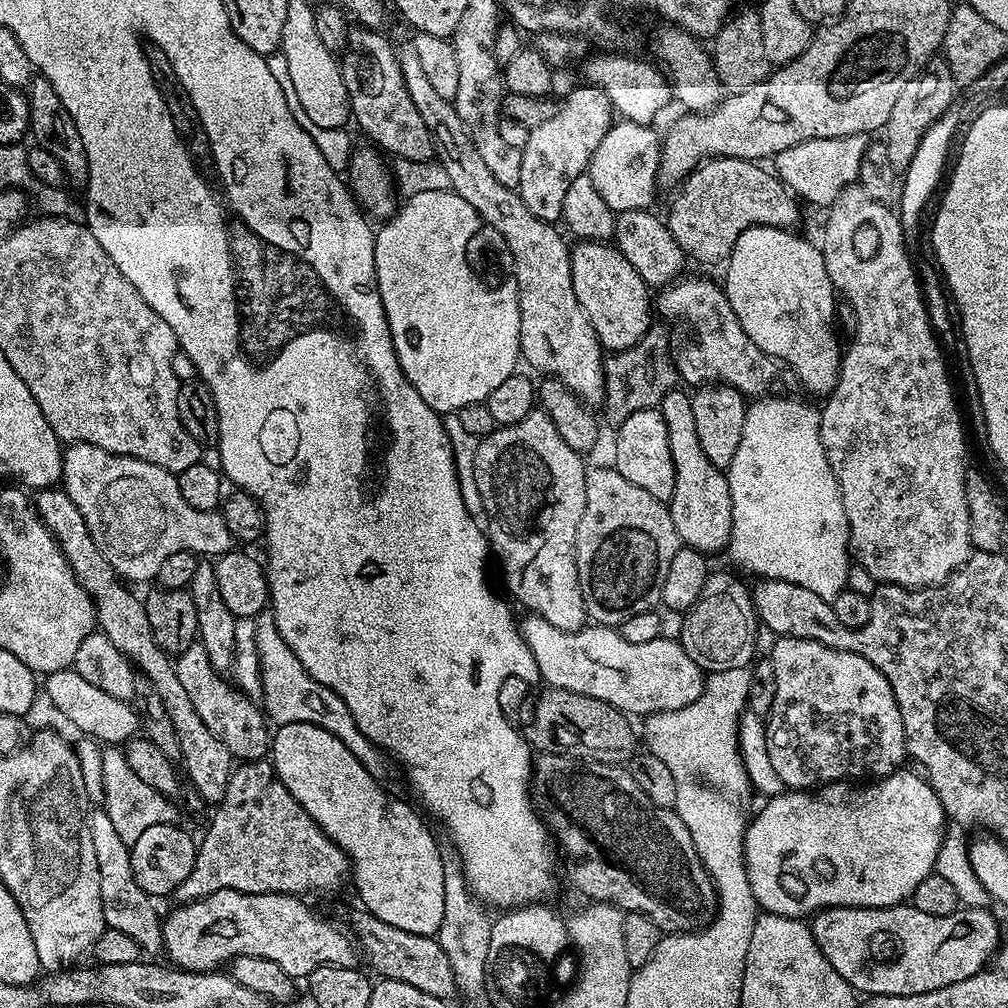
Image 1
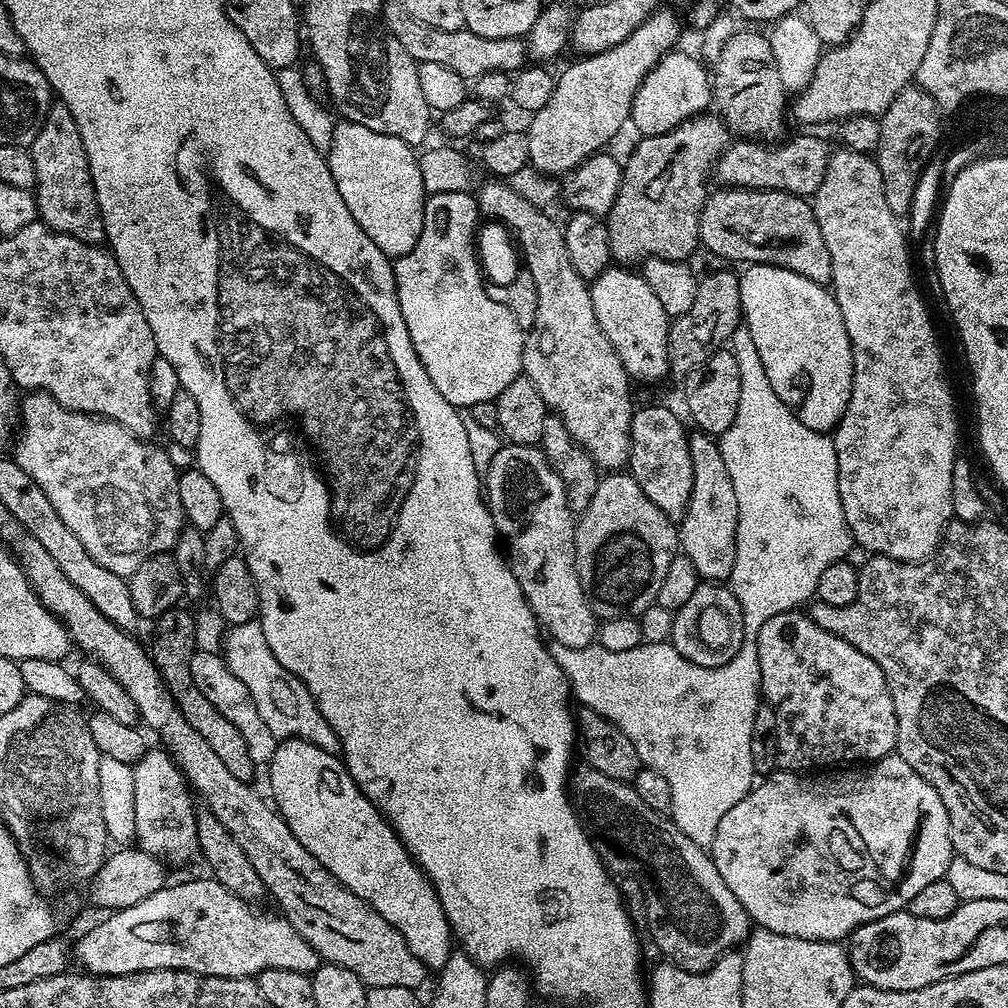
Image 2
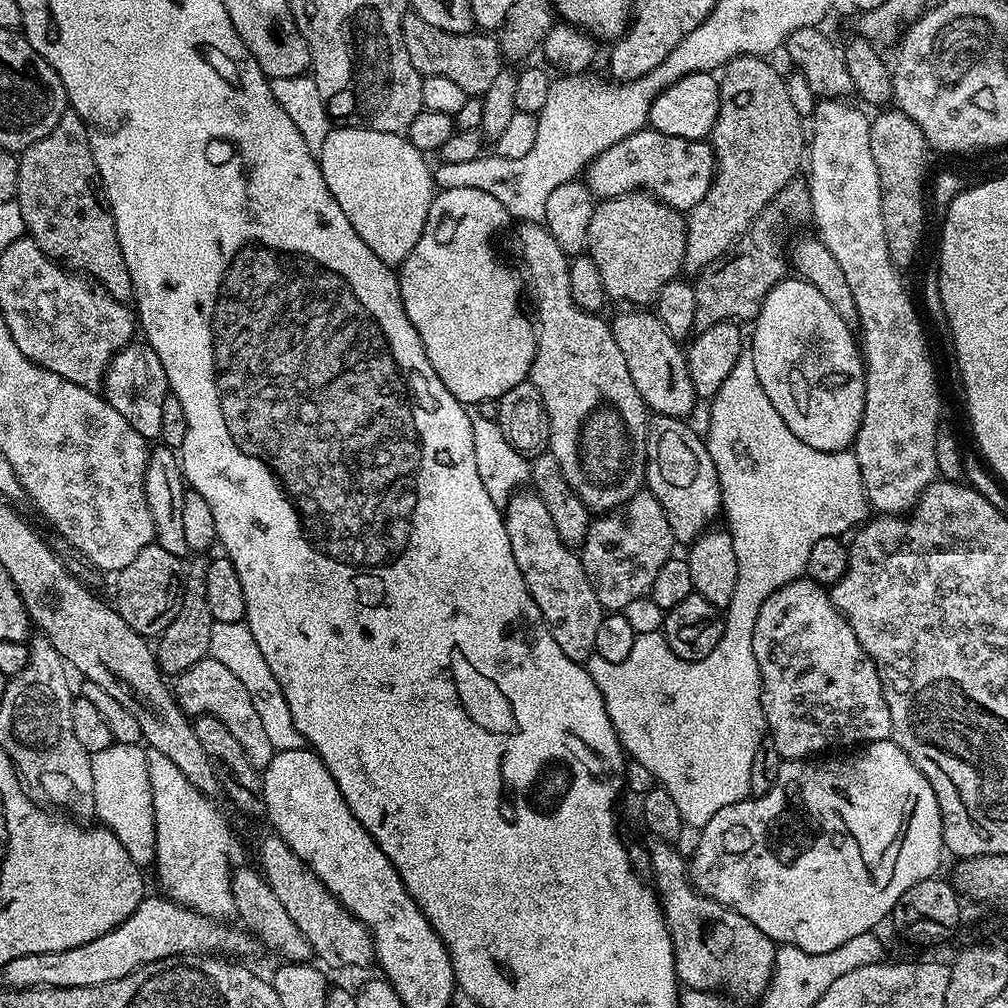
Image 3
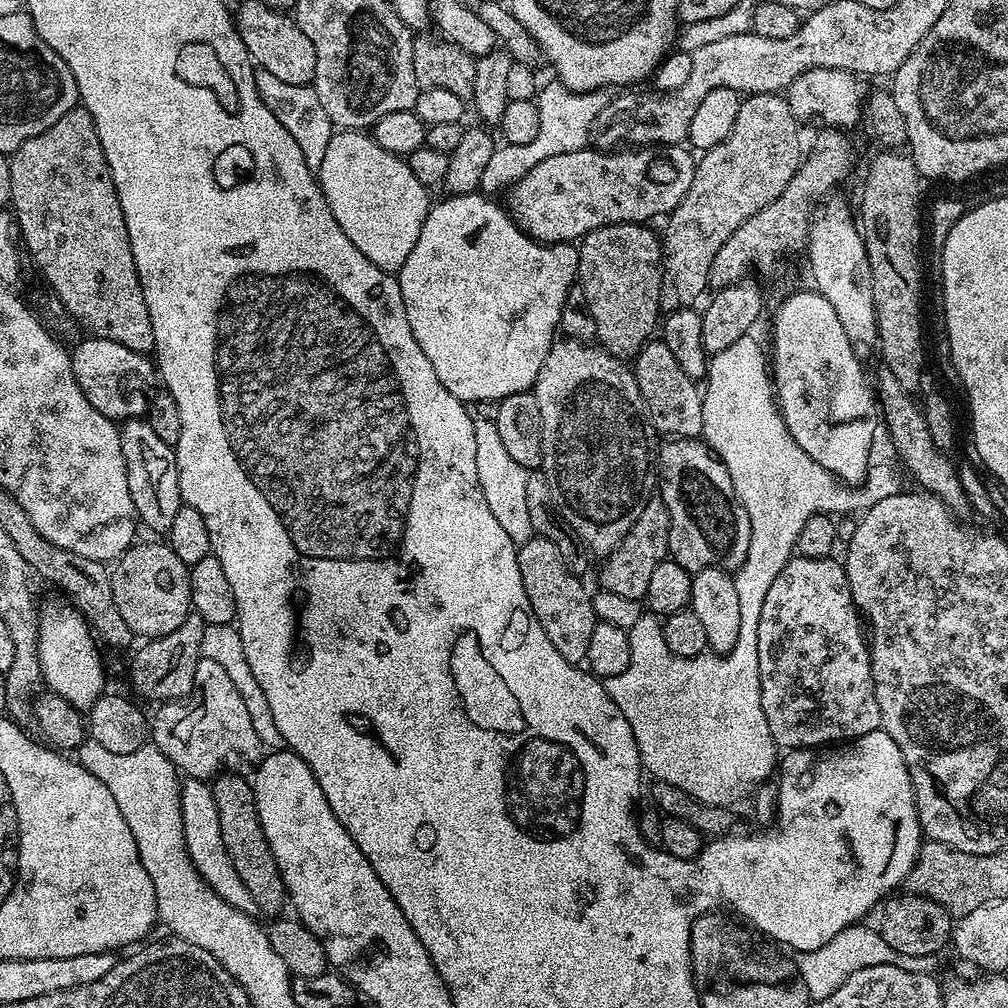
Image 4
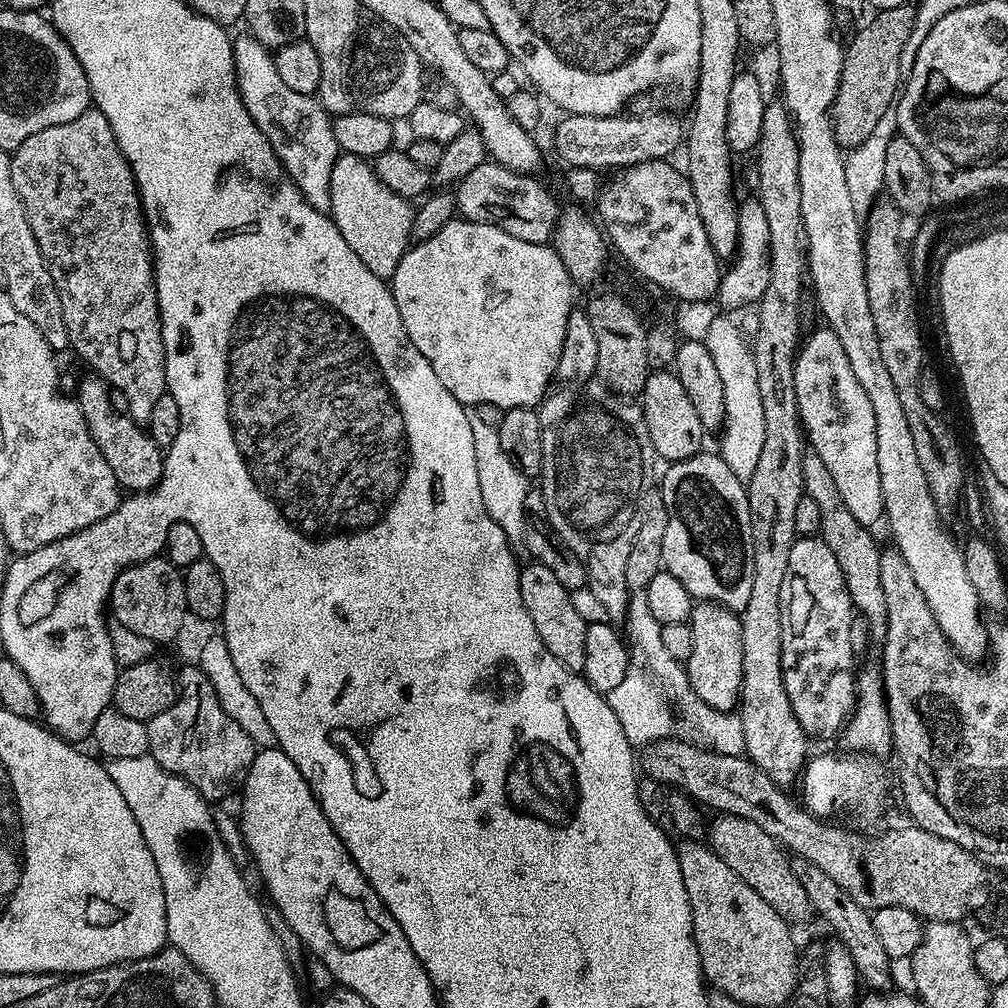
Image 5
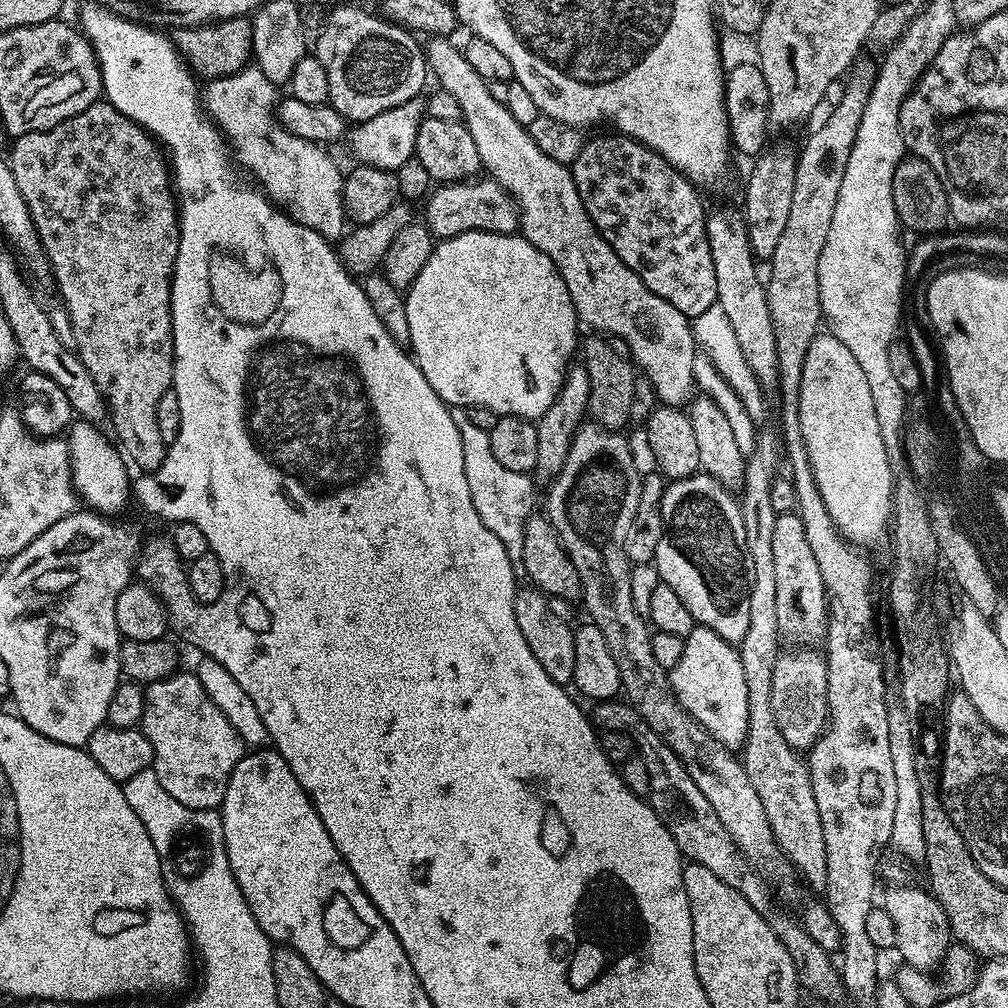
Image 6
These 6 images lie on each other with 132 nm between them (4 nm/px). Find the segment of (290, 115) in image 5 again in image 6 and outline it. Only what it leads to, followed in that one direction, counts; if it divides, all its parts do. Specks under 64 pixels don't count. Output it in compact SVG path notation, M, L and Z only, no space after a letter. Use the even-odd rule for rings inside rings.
M245 66L229 76L207 81L202 88L202 107L209 120L220 129L226 137L235 159L245 164L260 179L259 187L263 189L269 200L302 226L310 226L310 230L318 230L322 238L333 242L345 235L346 213L344 211L344 177L338 165L332 161L331 151L325 150L314 142L306 142L306 138L298 138L298 134L290 134L276 119L278 103L277 85L262 74L255 66Z

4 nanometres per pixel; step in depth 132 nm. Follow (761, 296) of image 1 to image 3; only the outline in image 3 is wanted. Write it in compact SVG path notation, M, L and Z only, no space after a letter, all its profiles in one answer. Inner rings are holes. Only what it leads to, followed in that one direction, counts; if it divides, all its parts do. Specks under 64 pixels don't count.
M785 278L770 290L756 315L754 327L750 340L754 370L758 370L758 382L762 382L766 398L770 398L774 410L782 414L782 422L790 426L794 438L802 438L802 442L814 446L814 450L845 451L855 441L864 413L864 360L853 329L838 318L838 310L834 310L814 286L799 278Z

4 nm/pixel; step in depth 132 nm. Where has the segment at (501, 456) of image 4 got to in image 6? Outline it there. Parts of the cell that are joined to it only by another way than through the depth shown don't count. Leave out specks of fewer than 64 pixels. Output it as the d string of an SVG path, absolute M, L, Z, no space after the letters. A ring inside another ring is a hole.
M456 408L452 413L454 422L462 434L462 450L466 466L466 482L470 482L470 498L474 498L474 510L478 510L478 518L486 522L486 530L498 537L498 542L506 546L506 554L512 563L512 569L518 574L524 572L522 562L522 538L526 530L526 522L533 515L532 503L536 500L536 488L532 485L532 476L526 472L506 470L498 458L494 458L494 450L490 450L490 438L486 430L478 430L467 417L467 408Z

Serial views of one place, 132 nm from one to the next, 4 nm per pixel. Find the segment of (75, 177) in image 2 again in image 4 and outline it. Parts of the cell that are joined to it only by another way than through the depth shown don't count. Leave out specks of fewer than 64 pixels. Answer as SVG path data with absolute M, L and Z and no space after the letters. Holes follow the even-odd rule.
M83 106L71 108L58 118L58 122L54 122L54 126L42 130L42 134L34 134L34 138L26 138L26 142L11 153L8 165L12 195L10 208L19 239L26 252L28 247L33 262L40 267L45 282L64 303L65 310L82 327L89 328L88 332L93 337L113 340L132 351L151 353L154 349L154 326L150 322L150 310L146 310L146 298L142 294L134 254L130 250L126 218L122 214L91 114Z

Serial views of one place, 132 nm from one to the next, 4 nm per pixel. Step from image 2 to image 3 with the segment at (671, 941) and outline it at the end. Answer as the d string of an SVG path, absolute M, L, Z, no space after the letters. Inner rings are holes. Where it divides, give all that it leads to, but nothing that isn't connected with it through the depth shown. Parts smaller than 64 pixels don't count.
M657 839L656 845L651 845L652 858L653 858L653 872L655 887L658 889L659 899L662 901L662 907L664 909L664 919L668 921L668 933L672 939L672 949L674 950L674 962L676 963L676 979L685 989L693 992L715 992L721 991L720 987L724 987L723 991L727 993L733 1001L739 1002L739 1000L752 1000L752 1002L759 1001L764 993L767 991L771 982L772 974L776 966L776 953L778 951L777 945L766 934L762 934L762 930L758 930L758 926L754 926L754 922L750 922L750 918L742 918L742 914L738 914L734 910L730 910L726 906L722 906L718 902L714 902L709 896L703 896L697 888L692 887L690 879L690 868L684 860L680 857L680 852L667 840Z

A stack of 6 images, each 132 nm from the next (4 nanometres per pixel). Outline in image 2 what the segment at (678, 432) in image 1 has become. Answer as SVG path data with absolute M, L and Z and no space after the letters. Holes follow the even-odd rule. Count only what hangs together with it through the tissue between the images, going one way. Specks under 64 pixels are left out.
M693 431L688 438L690 446L690 462L694 466L694 482L690 490L690 502L684 511L684 517L678 522L678 531L680 533L680 552L690 558L690 562L694 562L694 570L698 570L701 581L704 582L724 582L731 577L734 570L734 558L736 557L736 539L738 538L738 497L734 494L734 484L730 482L730 472L726 470L726 462L722 462L722 454L720 453L720 445L713 437L699 431Z

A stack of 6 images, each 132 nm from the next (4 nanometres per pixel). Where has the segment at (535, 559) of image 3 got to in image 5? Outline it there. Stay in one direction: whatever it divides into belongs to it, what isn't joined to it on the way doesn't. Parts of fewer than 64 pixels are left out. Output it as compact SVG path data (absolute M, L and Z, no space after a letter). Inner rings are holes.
M528 562L520 568L520 589L522 602L526 606L526 614L534 622L534 630L538 630L538 638L572 672L583 673L586 662L586 630L589 624L583 620L581 614L574 610L571 602L571 591L558 582L558 578L549 567L535 562Z

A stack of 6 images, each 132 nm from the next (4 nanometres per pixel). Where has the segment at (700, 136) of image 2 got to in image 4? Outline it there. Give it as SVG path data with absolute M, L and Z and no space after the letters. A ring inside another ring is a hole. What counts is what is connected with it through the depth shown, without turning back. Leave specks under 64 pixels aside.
M607 224L598 230L587 232L578 244L580 250L580 261L578 262L578 287L586 294L588 305L590 306L590 314L594 314L594 326L596 327L595 339L598 341L599 347L605 348L609 354L617 358L635 357L636 353L653 339L654 333L652 333L652 331L654 331L655 328L657 331L658 321L662 316L659 300L662 240L659 235L655 236L648 228L651 227L645 226L644 224Z

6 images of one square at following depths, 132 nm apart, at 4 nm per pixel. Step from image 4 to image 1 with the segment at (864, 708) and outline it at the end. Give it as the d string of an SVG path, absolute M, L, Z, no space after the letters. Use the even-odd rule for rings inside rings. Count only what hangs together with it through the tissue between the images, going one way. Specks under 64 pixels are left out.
M782 636L771 641L772 653L770 659L774 666L775 677L775 697L772 711L766 717L766 747L770 749L770 762L774 765L774 774L783 782L785 789L788 790L812 790L817 786L835 784L837 782L852 782L857 778L879 778L889 776L890 773L897 771L900 764L906 760L908 747L904 737L904 727L902 726L902 710L894 698L894 690L890 690L890 682L877 668L866 658L862 658L853 652L838 650L835 646L822 646L822 642L814 642L810 638L790 638Z

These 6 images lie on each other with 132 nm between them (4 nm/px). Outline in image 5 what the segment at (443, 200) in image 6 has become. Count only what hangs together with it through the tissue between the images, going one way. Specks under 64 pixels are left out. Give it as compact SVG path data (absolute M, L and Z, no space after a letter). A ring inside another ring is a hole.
M495 162L482 163L455 185L457 213L470 222L498 226L498 230L506 230L506 234L522 238L522 242L548 244L553 239L562 208L556 205L551 190L536 178Z

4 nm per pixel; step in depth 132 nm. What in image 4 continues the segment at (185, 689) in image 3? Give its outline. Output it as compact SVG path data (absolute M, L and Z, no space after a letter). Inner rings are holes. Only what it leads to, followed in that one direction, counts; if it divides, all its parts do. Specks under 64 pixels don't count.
M205 656L194 666L192 693L179 702L164 702L150 720L151 743L185 777L211 781L222 772L244 774L264 759L266 749L258 738L246 702L218 662Z

